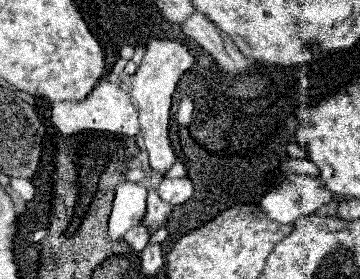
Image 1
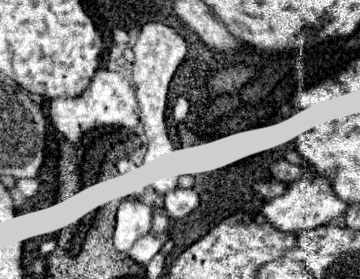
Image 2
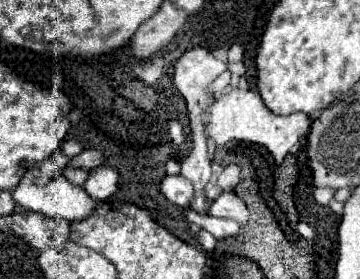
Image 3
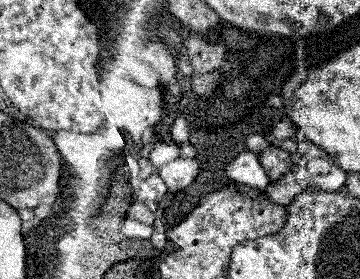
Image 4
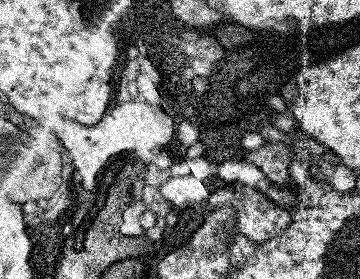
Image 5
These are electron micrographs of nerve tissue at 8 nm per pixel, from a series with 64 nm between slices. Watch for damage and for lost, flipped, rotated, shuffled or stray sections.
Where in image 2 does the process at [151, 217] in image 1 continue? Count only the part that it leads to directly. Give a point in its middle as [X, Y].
[161, 222]

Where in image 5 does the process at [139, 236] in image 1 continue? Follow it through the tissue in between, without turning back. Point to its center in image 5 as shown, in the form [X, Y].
[131, 227]

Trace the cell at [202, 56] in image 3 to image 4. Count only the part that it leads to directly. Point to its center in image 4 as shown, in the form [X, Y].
[156, 55]

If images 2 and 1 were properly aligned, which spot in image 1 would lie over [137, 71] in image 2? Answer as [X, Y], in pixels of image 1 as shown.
[142, 89]

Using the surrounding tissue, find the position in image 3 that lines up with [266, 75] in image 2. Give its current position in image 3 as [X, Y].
[90, 85]

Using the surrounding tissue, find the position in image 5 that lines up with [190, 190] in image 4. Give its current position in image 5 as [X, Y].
[200, 207]

